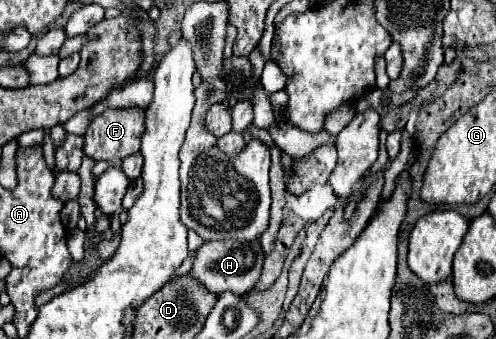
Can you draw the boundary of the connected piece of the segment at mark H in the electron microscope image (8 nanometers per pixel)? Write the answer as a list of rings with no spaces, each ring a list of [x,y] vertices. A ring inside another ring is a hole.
[[[226,239],[226,241],[206,241],[194,259],[192,275],[206,285],[208,291],[222,295],[222,291],[236,291],[238,295],[246,295],[258,281],[264,253],[262,249],[250,249],[252,243],[240,241],[240,239]]]

